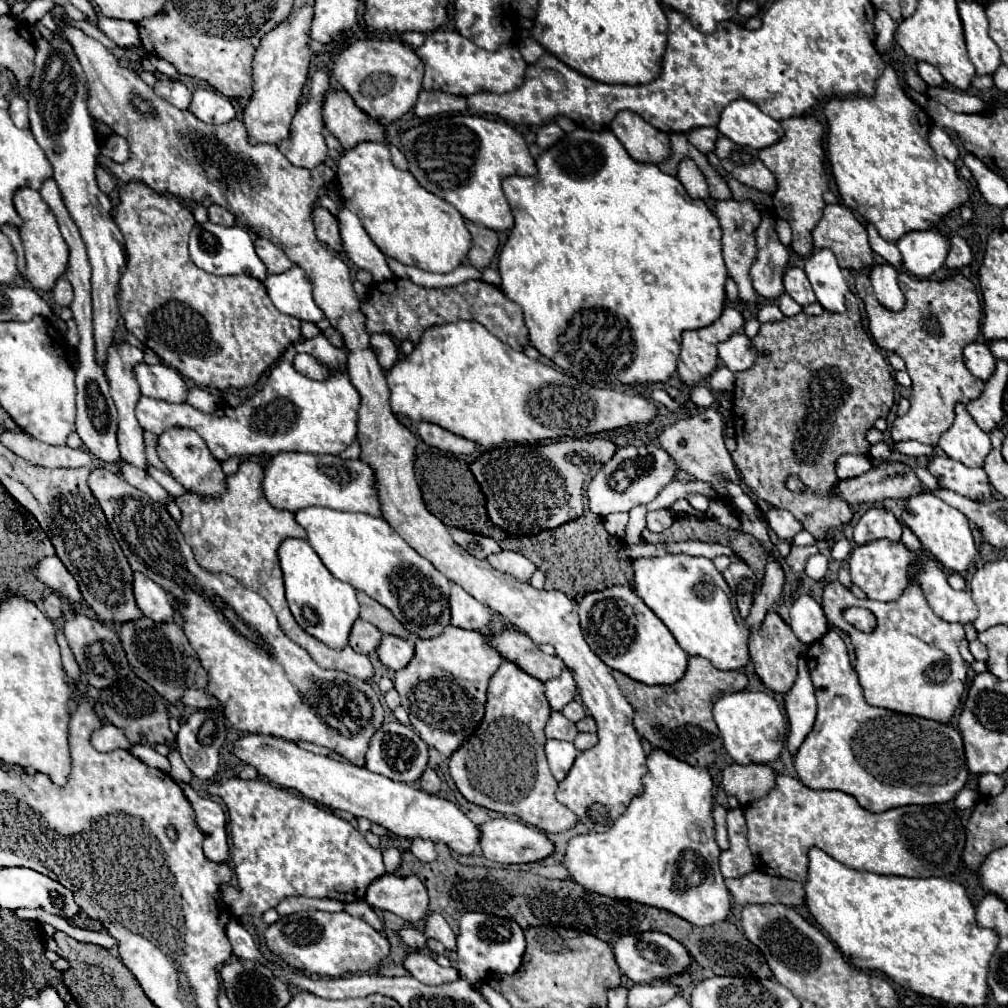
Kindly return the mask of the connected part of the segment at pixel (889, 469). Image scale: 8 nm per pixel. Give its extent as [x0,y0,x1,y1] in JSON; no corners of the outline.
[835,461,925,505]

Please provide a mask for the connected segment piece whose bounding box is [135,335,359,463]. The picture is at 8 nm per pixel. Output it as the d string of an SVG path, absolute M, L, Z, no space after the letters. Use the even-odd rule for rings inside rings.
M323 335L313 339L303 339L291 345L279 363L271 369L271 375L263 389L259 389L251 399L237 407L219 407L211 415L203 415L187 403L169 403L161 399L141 397L137 403L137 419L145 431L161 435L171 427L187 427L197 431L197 435L207 443L209 451L217 461L227 461L231 457L245 455L277 455L283 451L299 451L313 455L339 455L345 451L357 435L357 409L359 393L349 381L345 367L347 351L333 347ZM295 353L309 353L317 357L331 369L327 381L313 381L303 377L293 369Z

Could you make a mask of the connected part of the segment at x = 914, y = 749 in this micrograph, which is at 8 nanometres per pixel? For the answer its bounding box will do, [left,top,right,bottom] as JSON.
[793,631,969,813]

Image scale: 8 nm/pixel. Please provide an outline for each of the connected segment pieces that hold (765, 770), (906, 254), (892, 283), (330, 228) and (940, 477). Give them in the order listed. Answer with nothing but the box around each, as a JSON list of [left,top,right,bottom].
[[723,763,777,805],[897,229,949,279],[871,265,905,311],[311,205,343,255],[929,455,991,501]]

